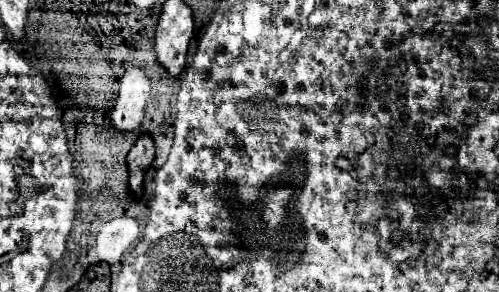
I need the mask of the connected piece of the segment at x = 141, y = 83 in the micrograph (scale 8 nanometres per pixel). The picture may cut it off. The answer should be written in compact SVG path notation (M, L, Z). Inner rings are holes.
M138 65L126 69L124 77L120 79L120 91L112 105L110 119L116 129L132 131L138 129L144 119L144 107L152 91L152 81L146 71Z

